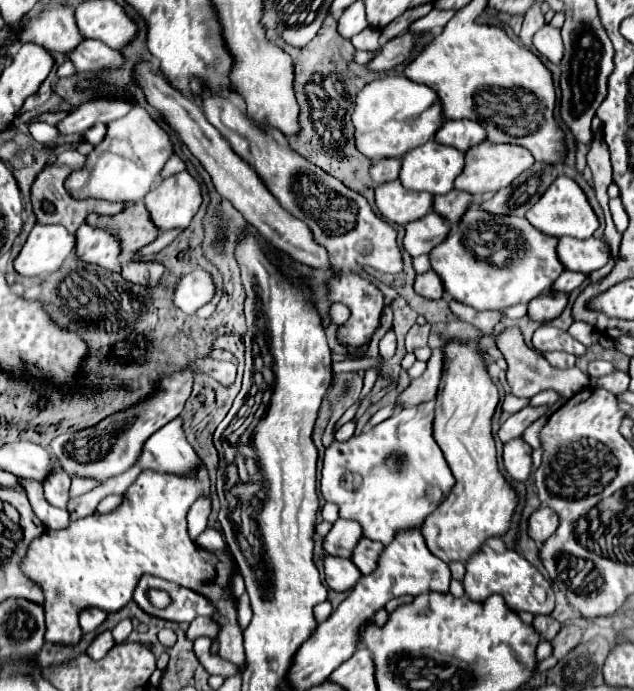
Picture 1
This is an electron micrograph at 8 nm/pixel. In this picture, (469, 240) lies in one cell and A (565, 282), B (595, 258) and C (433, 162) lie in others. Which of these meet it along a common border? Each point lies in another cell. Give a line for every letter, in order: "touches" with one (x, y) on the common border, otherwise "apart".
A: touches (555, 279)
B: touches (558, 256)
C: apart

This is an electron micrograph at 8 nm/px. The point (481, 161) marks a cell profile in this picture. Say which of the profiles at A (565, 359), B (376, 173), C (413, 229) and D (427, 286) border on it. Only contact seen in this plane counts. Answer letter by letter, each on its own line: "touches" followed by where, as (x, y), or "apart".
A: apart
B: apart
C: apart
D: apart

